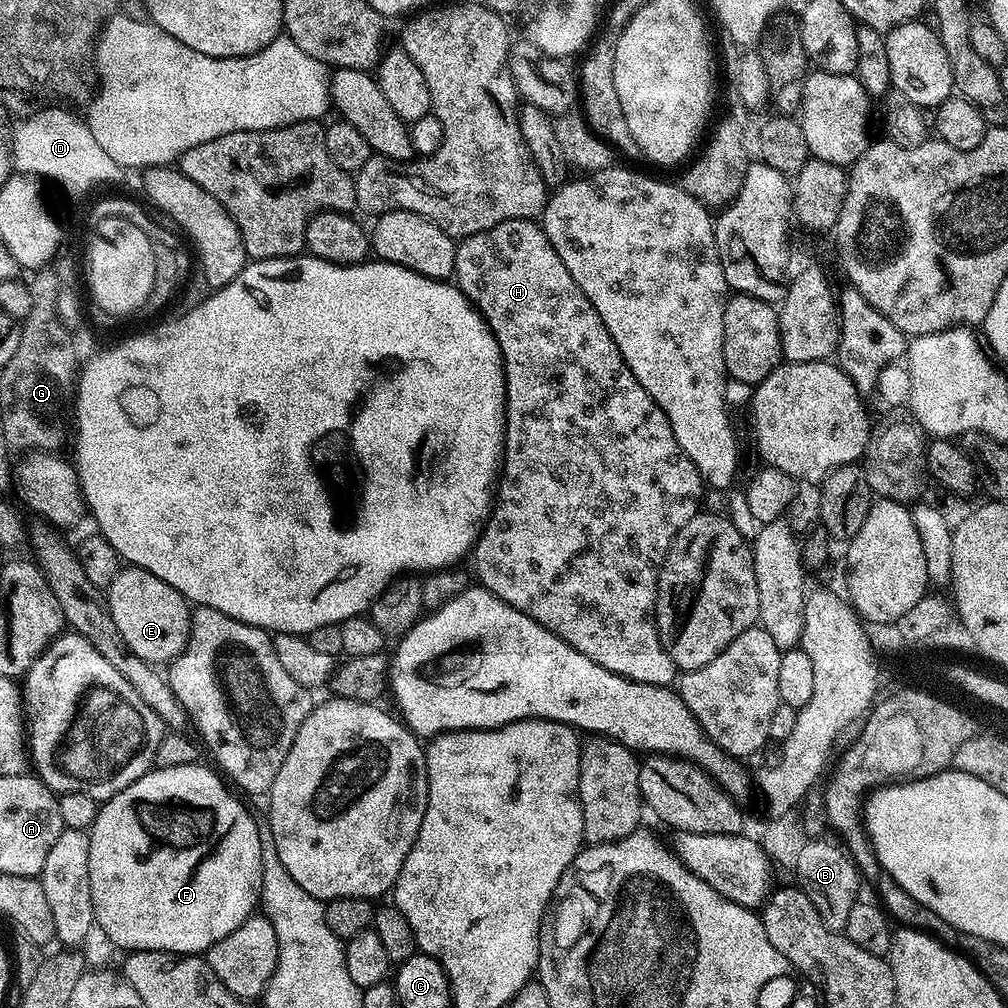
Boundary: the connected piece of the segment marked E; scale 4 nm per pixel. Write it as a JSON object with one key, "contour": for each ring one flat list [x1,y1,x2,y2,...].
{"contour":[[124,566,108,583,106,595,110,618,114,618,118,634,122,634,126,646,134,655,153,666,164,666,176,659,192,629,192,608,189,600,178,594,174,586,162,582,162,578,154,578,154,574,146,570]]}

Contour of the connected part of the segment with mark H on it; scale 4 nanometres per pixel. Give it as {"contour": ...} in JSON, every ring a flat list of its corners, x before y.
{"contour":[[507,220,485,232,463,237,456,245,454,283,484,317,488,329,494,334,504,359,506,381,504,455,494,489,494,507,470,553,470,560,476,563,479,587,514,606,514,610,534,618,534,622,562,638,562,642,574,646,578,654,586,654,586,658,598,662,598,666,640,684,671,685,677,679,678,669,670,654,666,654,656,629,656,578,658,566,663,564,672,539,698,511,696,499,700,496,702,481,694,462,690,462,682,446,678,446,666,414,662,414,654,398,642,390,638,378,634,378,630,366,626,366,618,346,614,346,610,330,602,326,598,310,594,310,590,298,578,290,578,282,570,278,570,270,566,270,562,258,558,258,554,246,550,246,543,227,536,220]]}

